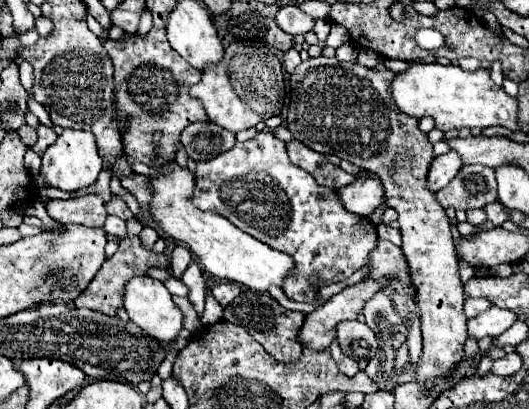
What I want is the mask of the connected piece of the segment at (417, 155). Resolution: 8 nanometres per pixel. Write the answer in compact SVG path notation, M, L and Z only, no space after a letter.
M315 57L301 61L291 75L291 101L287 115L287 129L293 137L317 153L333 153L339 159L347 159L357 167L375 173L385 185L387 205L399 213L399 225L403 235L403 251L417 289L417 305L421 311L423 331L423 355L417 365L417 383L433 385L439 377L445 377L463 355L463 343L467 339L467 317L463 313L463 283L459 279L459 261L451 237L451 221L437 201L435 193L427 187L427 173L433 161L433 145L419 129L419 119L401 113L391 97L391 83L395 73L383 63L367 69L359 63L339 63L335 57Z

